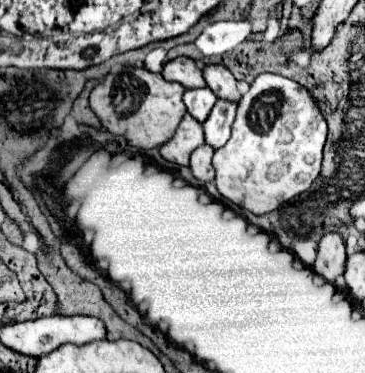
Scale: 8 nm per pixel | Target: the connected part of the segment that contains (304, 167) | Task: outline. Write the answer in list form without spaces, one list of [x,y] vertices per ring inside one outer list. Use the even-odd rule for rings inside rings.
[[[262,73],[250,85],[250,91],[238,101],[238,113],[232,125],[228,143],[214,151],[212,165],[216,169],[216,187],[220,195],[234,205],[240,205],[254,215],[266,215],[278,209],[282,203],[304,193],[320,175],[322,149],[328,135],[328,123],[316,105],[312,91],[300,83],[276,73]]]

